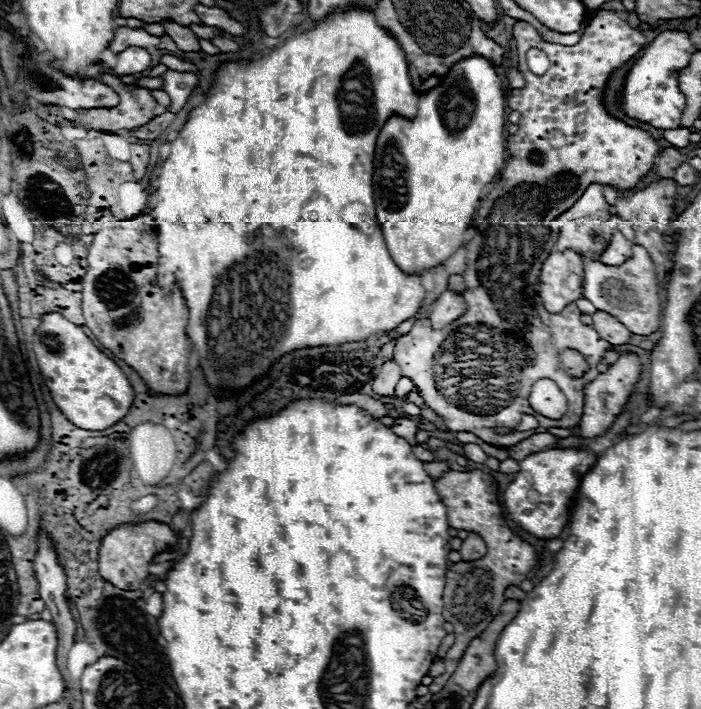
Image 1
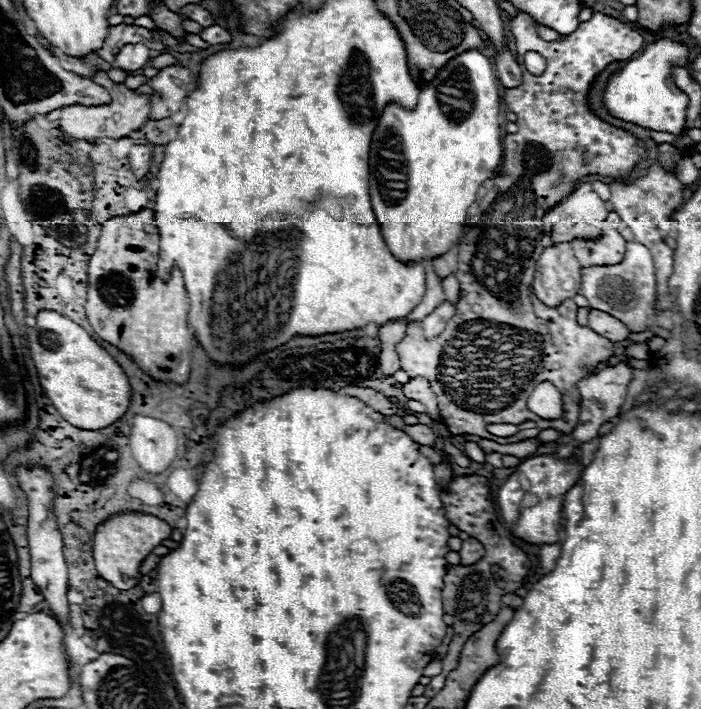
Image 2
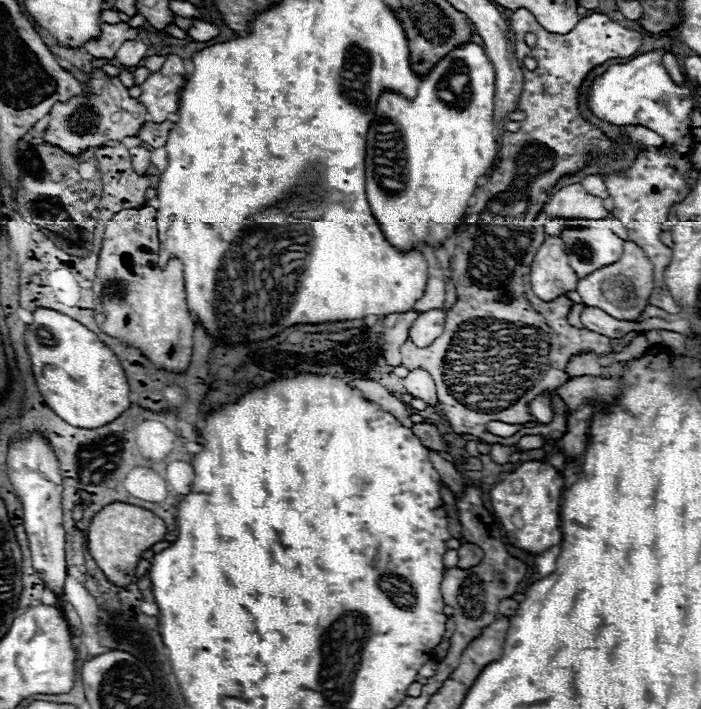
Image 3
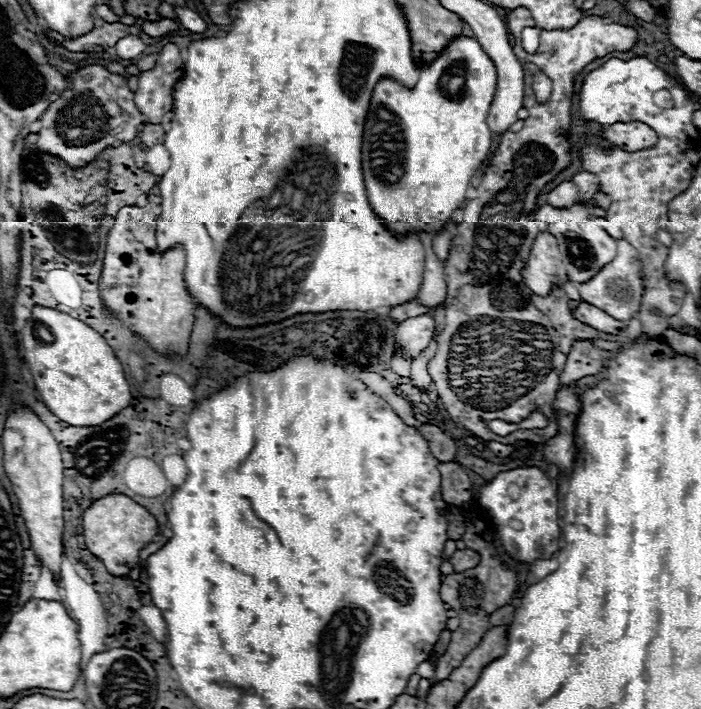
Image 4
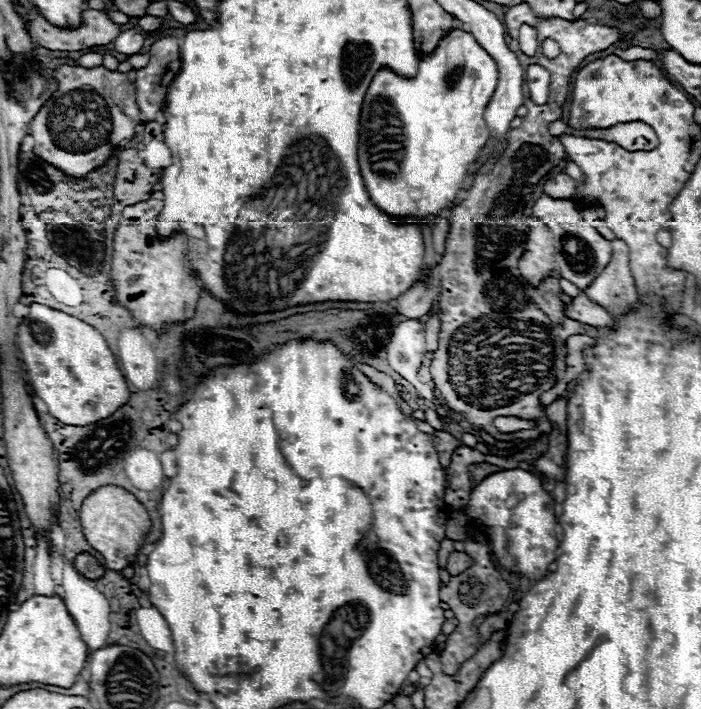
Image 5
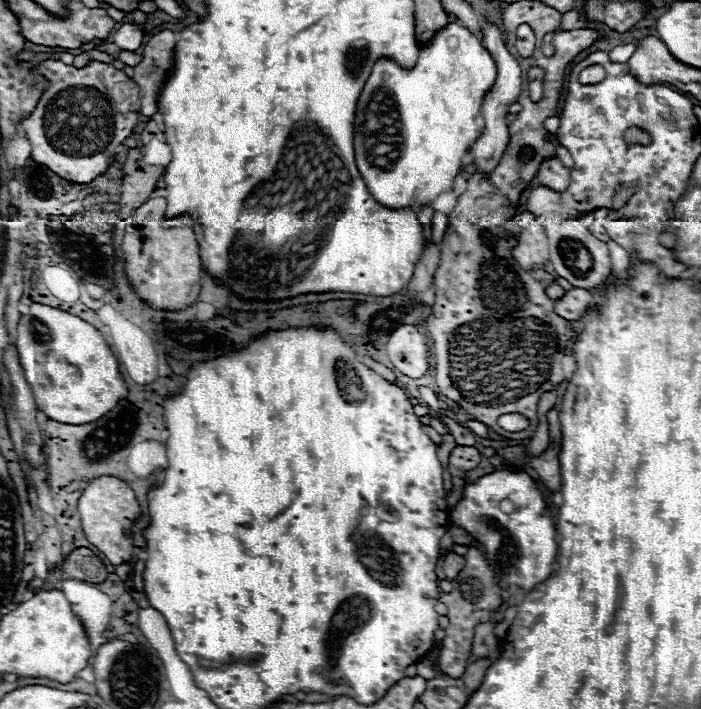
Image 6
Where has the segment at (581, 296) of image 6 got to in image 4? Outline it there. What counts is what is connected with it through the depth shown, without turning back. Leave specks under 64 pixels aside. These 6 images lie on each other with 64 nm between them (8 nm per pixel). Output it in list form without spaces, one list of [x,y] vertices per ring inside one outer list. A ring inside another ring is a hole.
[[[580,302],[580,306],[574,312],[574,318],[580,320],[582,324],[592,326],[598,332],[606,332],[606,334],[620,334],[626,330],[626,322],[620,322],[620,320],[612,318],[610,314],[606,314],[604,310],[600,310],[592,304],[586,304],[586,302]]]

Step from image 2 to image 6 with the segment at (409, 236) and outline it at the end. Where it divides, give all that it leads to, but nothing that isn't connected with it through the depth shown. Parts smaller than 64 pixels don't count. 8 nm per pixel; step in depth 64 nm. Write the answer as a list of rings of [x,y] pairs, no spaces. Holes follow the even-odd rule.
[[[456,22],[444,26],[428,46],[420,48],[418,62],[412,70],[402,70],[388,58],[378,60],[356,104],[354,120],[356,166],[372,198],[390,210],[412,208],[418,214],[420,208],[432,206],[442,192],[448,192],[462,172],[464,156],[484,130],[484,118],[480,114],[482,100],[494,86],[494,80],[496,62],[480,40]]]

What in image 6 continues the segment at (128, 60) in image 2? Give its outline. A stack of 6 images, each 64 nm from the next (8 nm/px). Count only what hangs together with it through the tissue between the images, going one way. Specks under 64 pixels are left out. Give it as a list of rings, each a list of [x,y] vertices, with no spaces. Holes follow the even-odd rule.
[[[124,22],[112,36],[112,42],[120,48],[120,50],[128,50],[128,52],[134,52],[142,46],[142,28],[138,24],[128,24]]]

